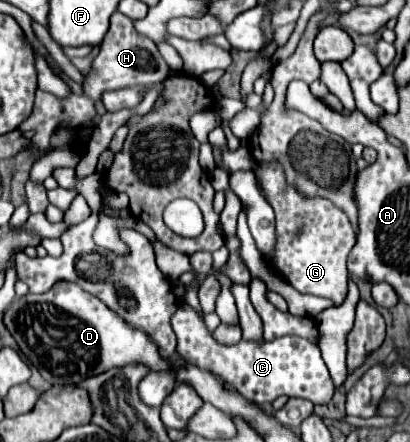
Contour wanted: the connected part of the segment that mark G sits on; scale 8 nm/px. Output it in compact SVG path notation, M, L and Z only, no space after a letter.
M257 164L253 166L259 176L269 204L277 216L277 244L269 256L269 264L283 276L295 290L313 296L331 298L341 304L347 298L347 256L355 246L355 232L347 216L325 198L305 198L295 188L285 184L283 168L279 164Z

